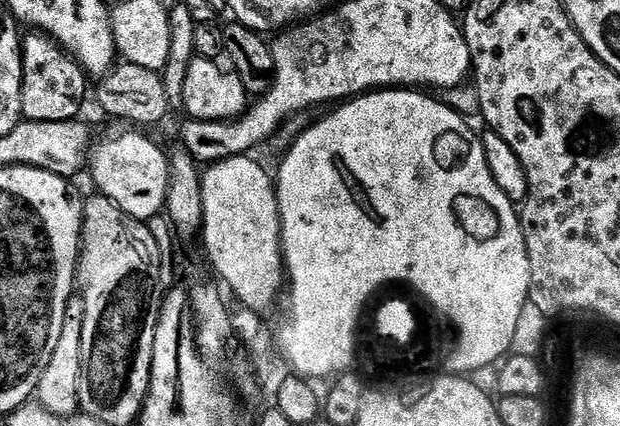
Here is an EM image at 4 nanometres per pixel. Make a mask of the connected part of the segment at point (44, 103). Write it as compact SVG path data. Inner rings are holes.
M34 30L26 34L21 41L21 114L26 120L35 121L67 121L76 120L85 103L85 82L87 76L77 60L69 52L64 51L51 36L43 31Z

